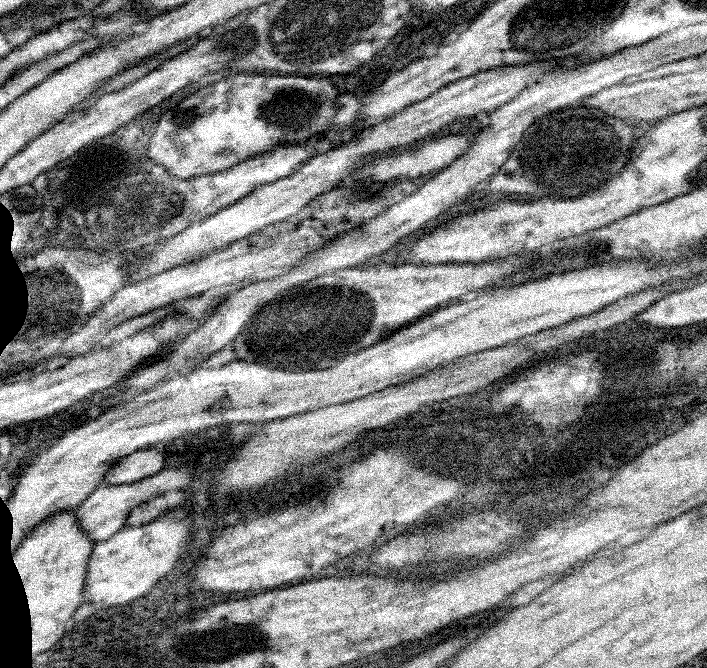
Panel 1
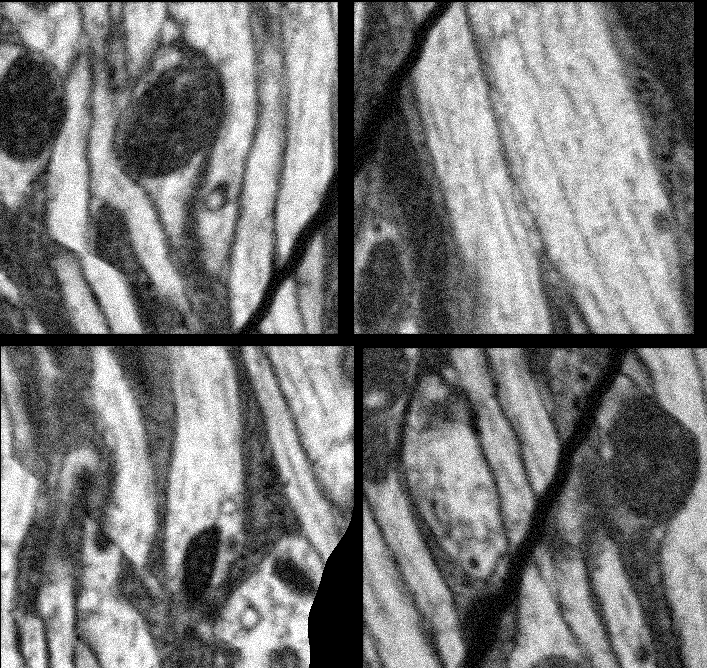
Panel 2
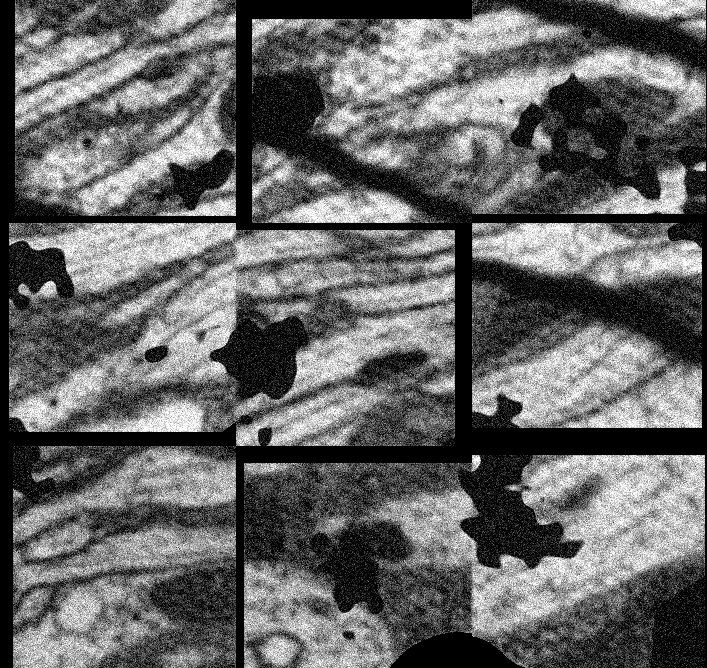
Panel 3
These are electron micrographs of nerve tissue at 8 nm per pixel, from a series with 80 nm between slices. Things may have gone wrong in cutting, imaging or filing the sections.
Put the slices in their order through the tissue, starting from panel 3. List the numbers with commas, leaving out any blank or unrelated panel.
3, 2, 1

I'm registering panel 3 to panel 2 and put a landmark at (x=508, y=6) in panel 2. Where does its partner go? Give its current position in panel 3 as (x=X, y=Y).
(x=683, y=422)

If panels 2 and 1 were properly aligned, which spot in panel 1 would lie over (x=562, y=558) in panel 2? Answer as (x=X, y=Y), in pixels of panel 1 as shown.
(x=179, y=277)

